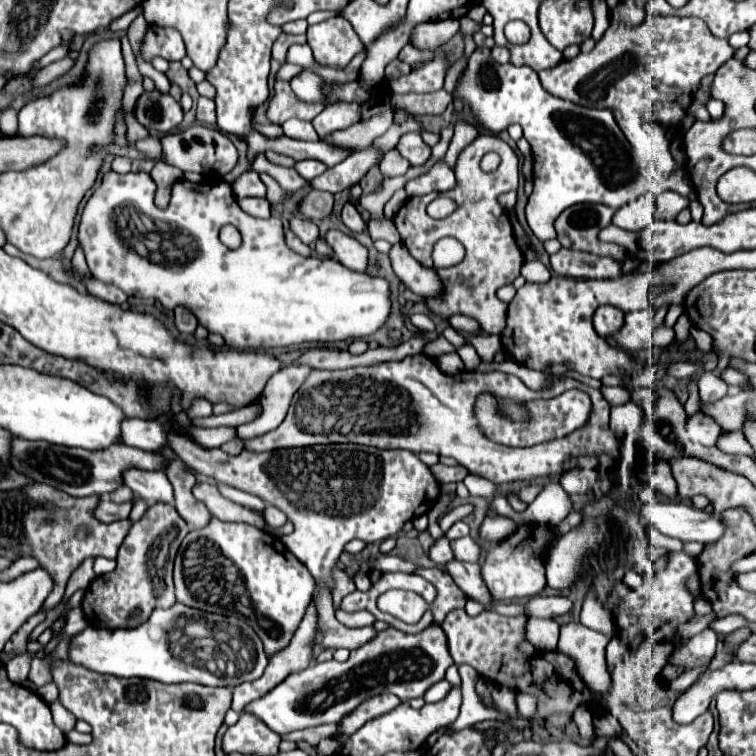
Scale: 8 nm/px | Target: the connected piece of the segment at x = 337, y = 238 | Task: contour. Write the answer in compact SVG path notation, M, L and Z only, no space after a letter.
M329 230L325 234L327 244L335 250L335 258L355 272L365 272L369 266L369 250L349 234L339 230Z

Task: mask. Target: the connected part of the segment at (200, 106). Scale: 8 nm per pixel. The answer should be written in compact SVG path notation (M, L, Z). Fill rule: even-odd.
M199 98L197 102L197 122L203 126L215 126L215 104L209 98Z

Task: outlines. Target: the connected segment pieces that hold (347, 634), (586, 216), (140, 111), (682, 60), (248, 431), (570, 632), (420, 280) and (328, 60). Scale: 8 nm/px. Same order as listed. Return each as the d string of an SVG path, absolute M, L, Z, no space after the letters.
M323 592L319 596L319 638L317 644L323 644L325 648L347 648L355 650L367 644L377 636L377 630L373 626L367 628L347 628L341 622L337 622L331 606L331 594Z
M575 204L563 210L563 214L555 220L557 240L563 248L585 250L623 260L623 248L597 242L599 230L611 224L613 214L615 212L603 204Z
M155 88L151 92L143 90L137 98L135 118L147 130L173 130L181 124L183 110L171 94L163 94Z
M647 14L639 26L613 20L611 28L591 52L581 52L551 70L541 70L539 78L547 92L579 106L609 108L619 110L625 118L639 114L645 116L645 120L661 122L673 130L669 132L669 152L673 160L685 166L687 154L677 130L687 116L701 78L713 74L733 52L729 42L715 38L699 18Z
M285 366L283 370L273 374L259 400L263 414L249 424L237 426L237 434L251 440L277 428L289 410L293 394L299 390L309 374L311 370L307 370L307 366Z
M583 624L561 626L559 650L575 660L581 678L587 680L591 690L601 698L611 690L611 676L607 674L605 664L607 642L609 638L605 634L591 630Z
M395 244L389 252L391 264L395 274L399 276L399 280L411 288L415 294L425 296L425 298L441 298L445 294L445 286L441 282L441 278L437 276L435 268L427 268L423 264L419 264L409 250L405 248L405 244Z
M333 16L309 26L307 44L319 64L347 66L351 58L363 50L359 36L343 16Z

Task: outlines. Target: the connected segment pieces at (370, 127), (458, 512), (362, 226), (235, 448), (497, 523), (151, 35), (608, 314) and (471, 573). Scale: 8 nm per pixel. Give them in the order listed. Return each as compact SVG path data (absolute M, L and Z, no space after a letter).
M393 108L381 116L371 118L369 122L357 122L347 130L333 132L331 136L327 136L327 142L343 146L343 148L363 150L373 142L373 138L381 136L391 126L391 122L393 122Z
M465 504L451 509L447 511L447 513L445 513L439 520L439 526L442 531L446 533L455 522L462 520L472 512L473 506L471 504Z
M349 202L343 206L343 212L341 212L341 220L343 224L353 232L353 234L363 234L367 230L367 224L363 222L363 218L359 216L357 208Z
M235 436L235 438L233 438L233 440L229 440L227 444L223 444L223 446L221 446L221 450L223 450L223 452L229 452L229 454L235 456L239 454L239 452L243 452L243 450L245 450L245 442L243 442L243 438Z
M489 516L481 524L481 536L485 536L487 540L495 540L495 542L499 542L501 538L509 536L515 530L517 530L515 522L507 516Z
M149 26L143 42L141 42L141 58L145 62L151 62L155 56L163 56L165 60L181 60L187 56L185 52L185 42L175 28L159 28L159 26Z
M601 306L593 316L593 326L601 338L613 338L623 328L623 312L613 306Z
M453 560L449 566L447 566L447 572L453 576L455 584L467 594L467 598L483 604L483 608L487 612L493 610L493 598L481 578L481 566L479 564L469 564L469 562L459 562L459 560Z

